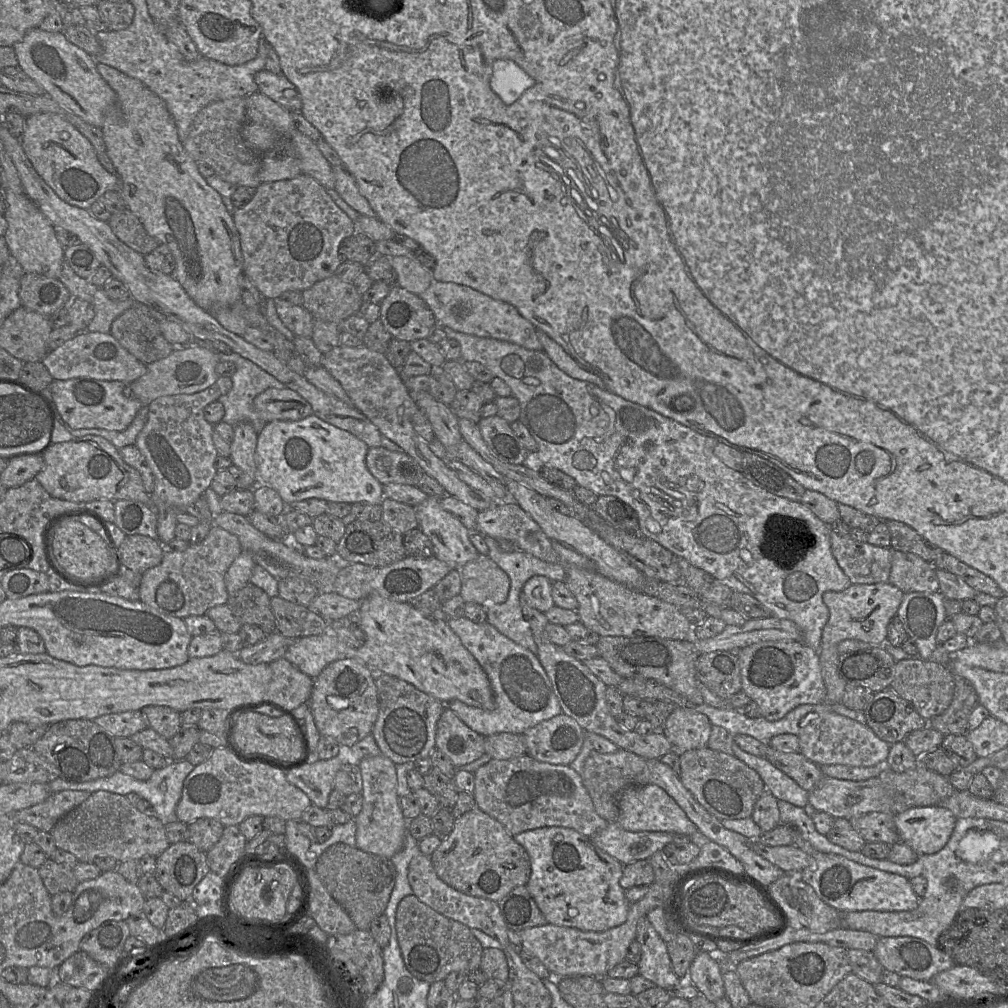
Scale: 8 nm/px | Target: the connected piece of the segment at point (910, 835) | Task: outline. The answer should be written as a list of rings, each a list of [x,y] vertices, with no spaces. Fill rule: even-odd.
[[[941,806],[911,808],[896,814],[894,820],[900,842],[907,844],[919,856],[935,854],[940,851],[949,841],[957,822],[954,814]]]

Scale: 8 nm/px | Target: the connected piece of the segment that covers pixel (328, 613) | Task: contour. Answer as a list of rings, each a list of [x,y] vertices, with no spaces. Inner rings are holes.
[[[335,592],[319,593],[308,608],[327,622],[338,622],[352,612],[359,611],[361,601],[348,599]]]

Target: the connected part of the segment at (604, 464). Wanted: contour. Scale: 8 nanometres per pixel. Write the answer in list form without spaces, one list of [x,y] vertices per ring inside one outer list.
[[[445,327],[444,331],[447,338],[454,339],[460,344],[461,360],[463,362],[476,361],[481,363],[495,377],[501,378],[510,387],[512,396],[517,398],[520,403],[519,420],[529,430],[538,445],[536,454],[530,457],[530,460],[536,463],[538,470],[541,467],[559,469],[571,476],[577,485],[591,490],[596,495],[615,496],[628,504],[638,515],[639,532],[643,536],[659,543],[677,558],[683,558],[691,565],[706,571],[730,587],[733,592],[742,592],[753,596],[764,605],[770,616],[793,621],[802,631],[802,642],[819,654],[822,631],[829,619],[829,608],[823,602],[823,594],[827,591],[841,592],[852,584],[832,554],[830,525],[819,519],[800,501],[792,501],[771,494],[754,485],[741,472],[736,472],[725,466],[714,453],[715,442],[720,441],[701,434],[645,406],[626,400],[606,389],[601,389],[590,382],[570,377],[560,370],[543,350],[529,350],[511,342],[465,334],[448,327]]]

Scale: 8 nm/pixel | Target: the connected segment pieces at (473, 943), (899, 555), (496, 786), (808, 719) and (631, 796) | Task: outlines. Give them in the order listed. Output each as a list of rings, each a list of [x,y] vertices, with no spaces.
[[[414,894],[401,899],[395,919],[397,939],[407,970],[428,983],[444,980],[451,972],[480,968],[483,948],[466,925],[436,912]]]
[[[892,550],[889,583],[902,590],[911,592],[934,593],[940,589],[936,568],[921,557],[898,550]]]
[[[528,755],[508,760],[491,759],[474,772],[474,779],[475,788],[472,796],[475,806],[500,822],[513,837],[537,828],[564,827],[591,838],[608,826],[608,822],[596,813],[582,776],[569,765],[539,762]]]
[[[835,712],[809,713],[800,722],[799,752],[808,760],[819,765],[846,765],[852,767],[873,767],[885,765],[890,746],[879,739],[865,724]]]
[[[655,784],[631,786],[623,790],[617,798],[619,809],[616,821],[629,832],[668,832],[689,836],[692,841],[703,841],[695,824],[666,791]]]

